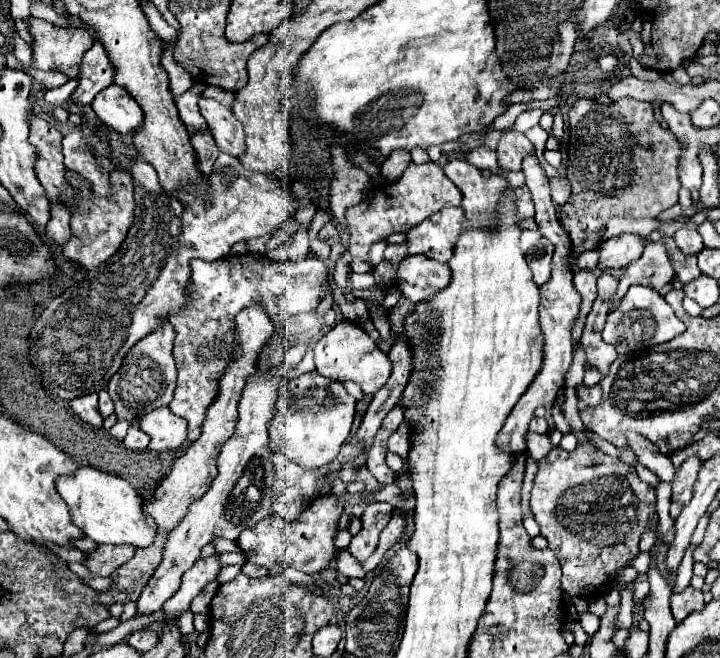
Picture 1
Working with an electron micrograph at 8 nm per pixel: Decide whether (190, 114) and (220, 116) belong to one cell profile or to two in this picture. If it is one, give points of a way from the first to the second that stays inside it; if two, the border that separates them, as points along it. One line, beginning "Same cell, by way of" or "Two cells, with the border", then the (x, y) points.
Two cells, with the border (201, 95), (198, 103), (200, 113), (202, 113), (202, 117), (204, 117), (204, 119), (206, 120), (206, 123), (210, 128), (211, 134)

